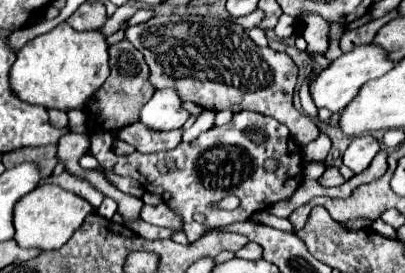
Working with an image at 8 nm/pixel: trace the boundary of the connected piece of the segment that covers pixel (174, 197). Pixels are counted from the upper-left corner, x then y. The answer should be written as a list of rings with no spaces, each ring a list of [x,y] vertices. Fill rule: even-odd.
[[[238,112],[234,114],[234,122],[224,126],[214,126],[208,132],[200,134],[194,142],[180,142],[174,150],[158,152],[158,154],[140,154],[134,152],[130,156],[118,156],[112,150],[112,134],[110,132],[94,132],[90,134],[90,154],[100,162],[104,170],[110,170],[118,176],[130,176],[138,180],[148,192],[158,192],[168,208],[182,218],[182,230],[190,242],[198,240],[206,226],[220,226],[248,220],[250,214],[260,212],[274,202],[288,200],[298,184],[302,182],[302,150],[292,142],[288,128],[274,118],[256,112]],[[248,130],[264,132],[264,142],[254,142],[248,136]],[[276,160],[276,172],[266,172],[264,162]],[[234,194],[240,200],[236,210],[210,212],[208,204],[218,202],[220,198]],[[200,212],[206,216],[206,224],[198,224],[194,214]]]

